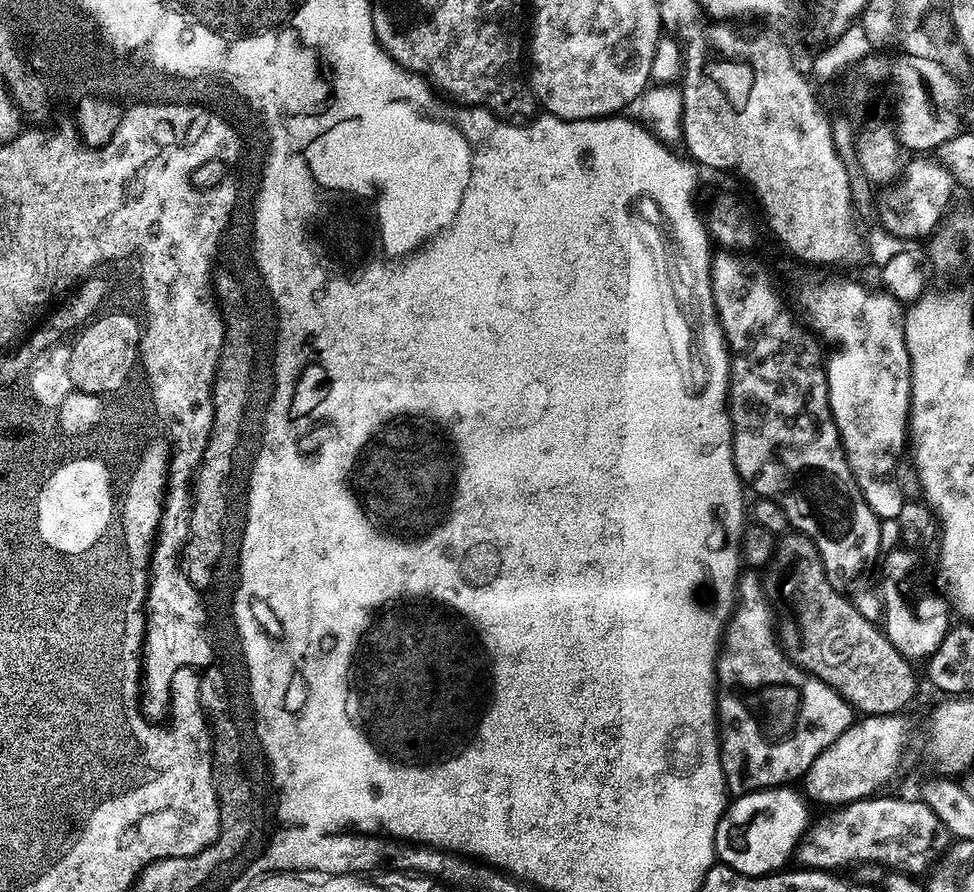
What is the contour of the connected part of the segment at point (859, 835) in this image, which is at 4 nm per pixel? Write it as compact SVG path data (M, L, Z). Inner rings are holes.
M875 794L868 799L854 801L839 807L833 816L822 819L818 824L813 823L800 840L800 847L794 856L801 860L803 867L808 870L844 870L862 864L880 864L886 870L905 874L927 873L933 867L937 858L945 855L950 844L950 835L946 826L939 820L938 815L923 799L903 800L900 796Z

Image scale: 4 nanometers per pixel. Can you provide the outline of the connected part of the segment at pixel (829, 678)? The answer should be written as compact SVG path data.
M785 534L777 539L776 553L766 566L766 591L781 613L784 611L792 615L792 620L779 621L778 635L784 651L802 671L826 682L857 713L864 716L894 715L907 709L907 704L916 696L913 661L903 656L873 621L862 618L851 599L847 595L844 597L845 593L828 581L820 551L814 542L799 534Z

